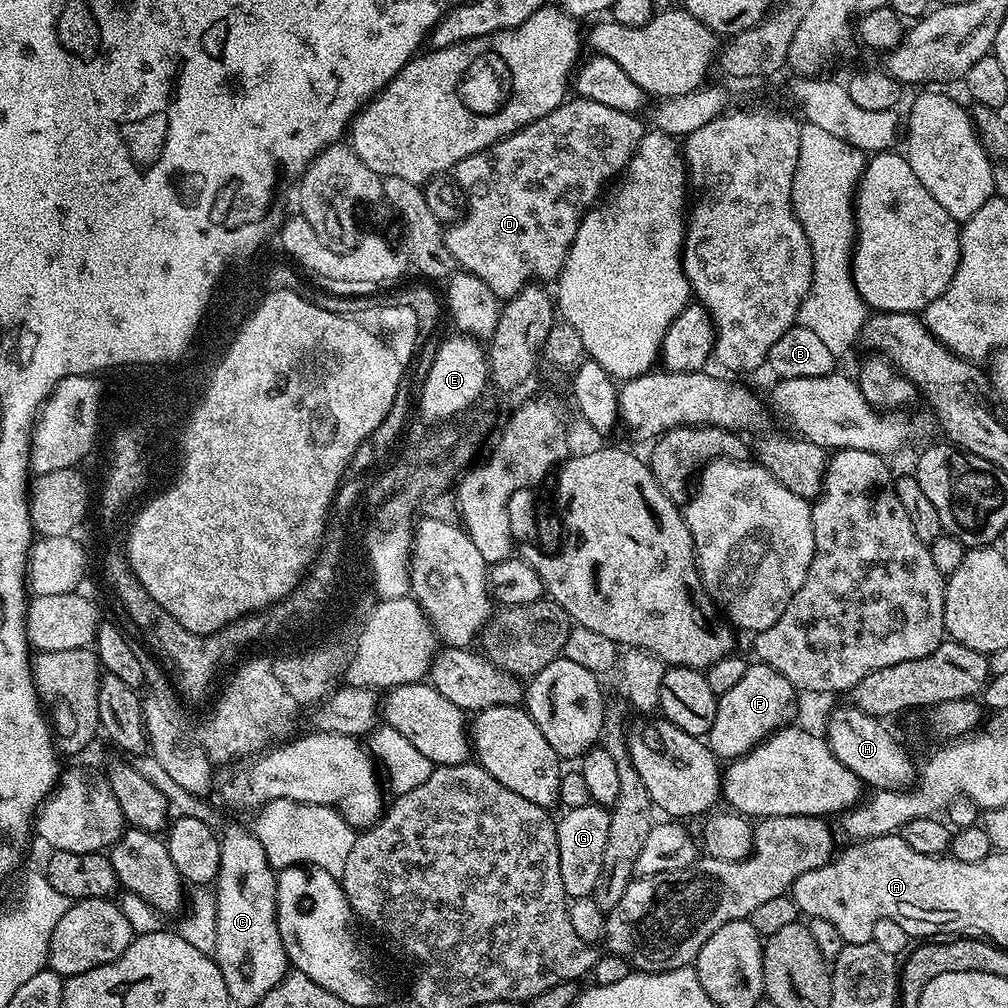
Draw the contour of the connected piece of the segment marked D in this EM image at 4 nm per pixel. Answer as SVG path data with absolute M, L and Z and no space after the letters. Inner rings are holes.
M572 98L538 122L458 162L454 178L464 191L466 213L444 234L446 250L450 250L457 265L482 278L482 282L501 298L518 295L529 282L555 281L564 269L584 215L601 199L604 183L615 181L636 155L636 148L646 131L646 124L640 118L630 112L602 106L602 102Z

